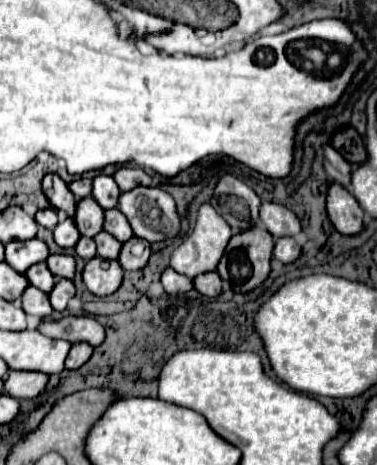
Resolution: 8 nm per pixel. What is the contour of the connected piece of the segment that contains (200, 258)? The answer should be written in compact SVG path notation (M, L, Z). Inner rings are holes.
M208 202L200 204L194 228L186 234L182 244L178 244L174 248L174 252L170 254L170 268L174 268L178 274L184 274L188 278L194 278L196 274L202 274L208 270L216 270L216 264L222 258L230 236L232 236L232 232L230 232L230 226L226 224L226 220Z

